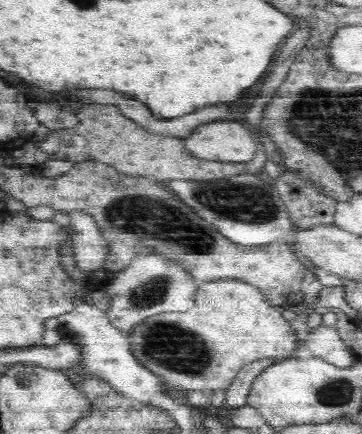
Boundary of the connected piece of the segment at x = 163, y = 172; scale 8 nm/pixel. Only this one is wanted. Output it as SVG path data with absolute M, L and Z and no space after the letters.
M98 103L82 105L78 109L78 119L80 123L76 123L74 127L60 129L58 132L50 130L42 141L31 139L32 147L48 152L49 159L63 159L74 164L96 159L96 161L108 163L108 166L112 166L120 174L129 174L130 177L142 176L153 181L158 179L220 179L220 177L247 171L246 162L198 159L190 155L190 151L184 147L184 139L148 133L144 127L124 117L112 105L98 105Z

